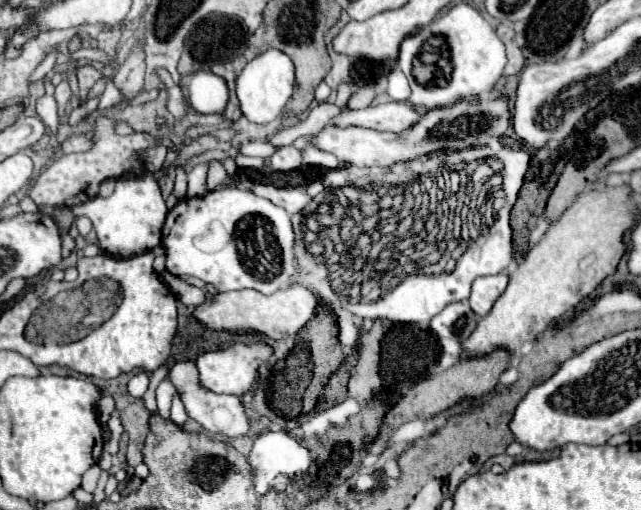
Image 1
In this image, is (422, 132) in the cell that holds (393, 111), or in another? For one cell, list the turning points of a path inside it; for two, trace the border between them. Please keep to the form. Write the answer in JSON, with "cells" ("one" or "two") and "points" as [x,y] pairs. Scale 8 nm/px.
{"cells":"two","points":[[375,131],[397,135],[403,134],[419,123],[422,113]]}

